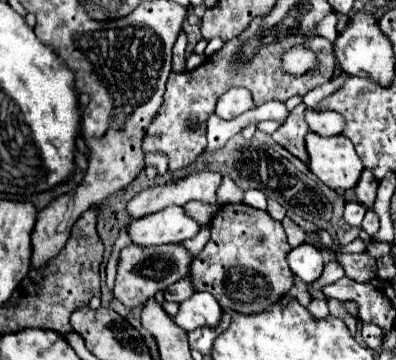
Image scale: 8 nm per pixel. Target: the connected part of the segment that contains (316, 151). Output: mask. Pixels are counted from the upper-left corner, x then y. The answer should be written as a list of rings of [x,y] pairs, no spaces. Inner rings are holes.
[[[309,132],[305,138],[307,144],[307,166],[309,170],[327,186],[335,190],[349,190],[359,180],[363,164],[345,136],[315,136]]]

